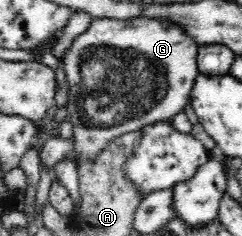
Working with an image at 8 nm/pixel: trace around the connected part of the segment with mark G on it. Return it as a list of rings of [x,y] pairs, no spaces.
[[[93,18],[86,30],[72,39],[72,44],[63,52],[60,63],[67,82],[68,122],[71,123],[72,153],[75,167],[79,161],[95,161],[97,155],[109,147],[113,139],[138,131],[149,123],[170,121],[175,114],[185,109],[197,75],[197,48],[180,27],[168,23],[168,19],[119,19]]]

